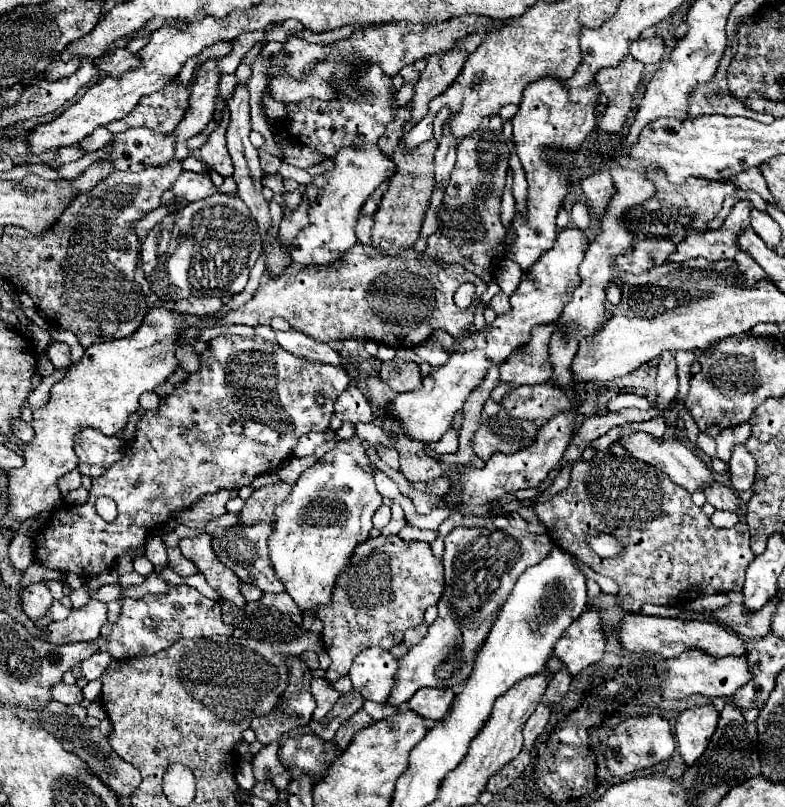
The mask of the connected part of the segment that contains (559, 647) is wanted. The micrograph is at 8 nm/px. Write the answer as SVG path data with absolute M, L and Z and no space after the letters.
M587 609L557 641L555 657L571 675L577 675L585 667L597 663L603 657L603 649L605 637L601 631L599 613L595 609Z

